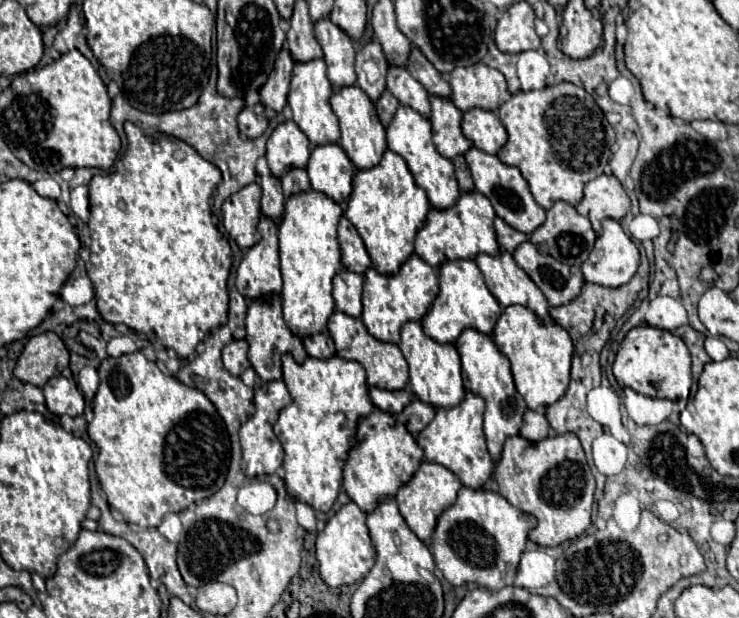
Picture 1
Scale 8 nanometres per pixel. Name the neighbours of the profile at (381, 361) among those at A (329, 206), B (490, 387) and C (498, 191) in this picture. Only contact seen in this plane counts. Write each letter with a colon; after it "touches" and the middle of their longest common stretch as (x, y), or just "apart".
A: touches (328, 320)
B: apart
C: apart

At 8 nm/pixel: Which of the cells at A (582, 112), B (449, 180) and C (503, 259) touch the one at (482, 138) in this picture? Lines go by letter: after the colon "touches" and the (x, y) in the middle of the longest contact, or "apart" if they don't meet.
A: touches (505, 130)
B: apart
C: apart

